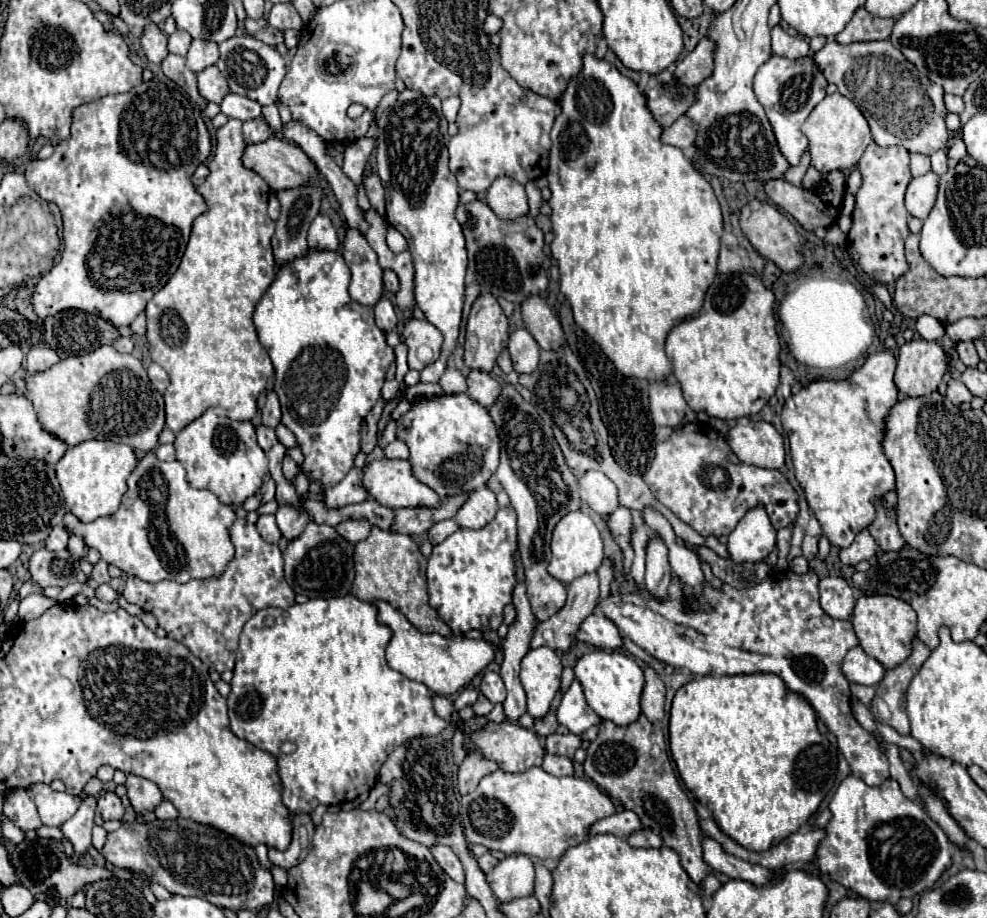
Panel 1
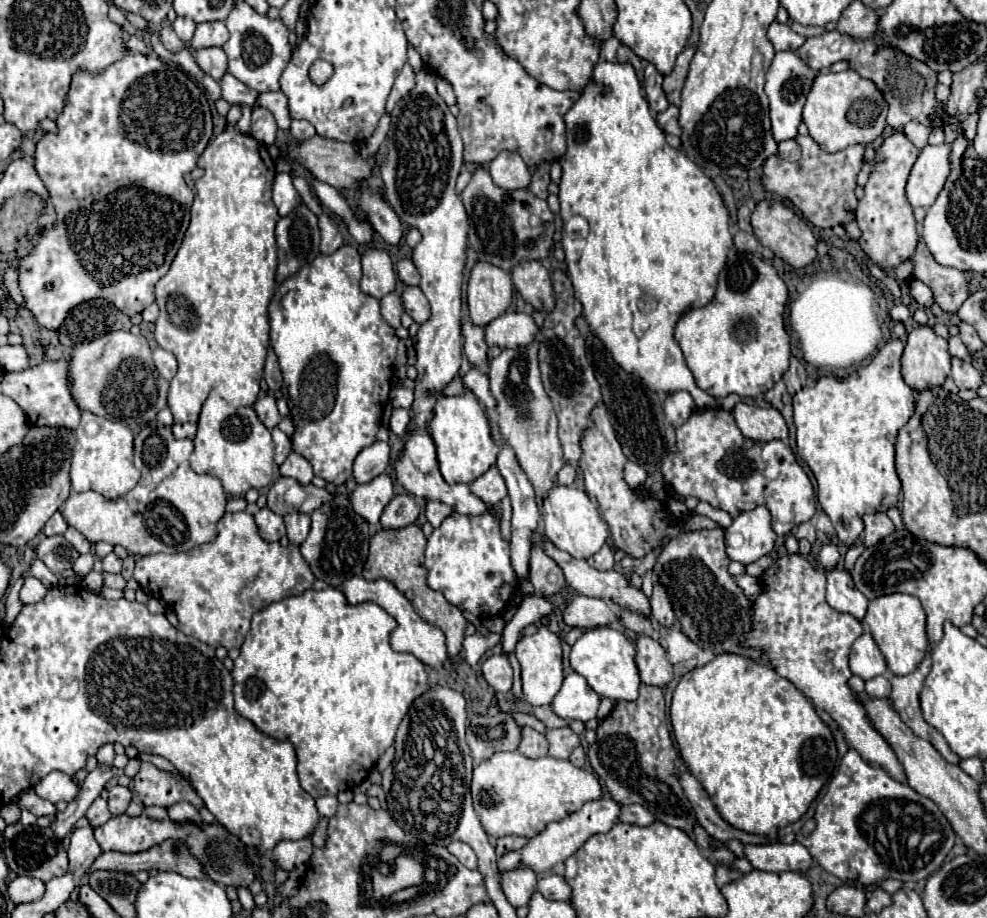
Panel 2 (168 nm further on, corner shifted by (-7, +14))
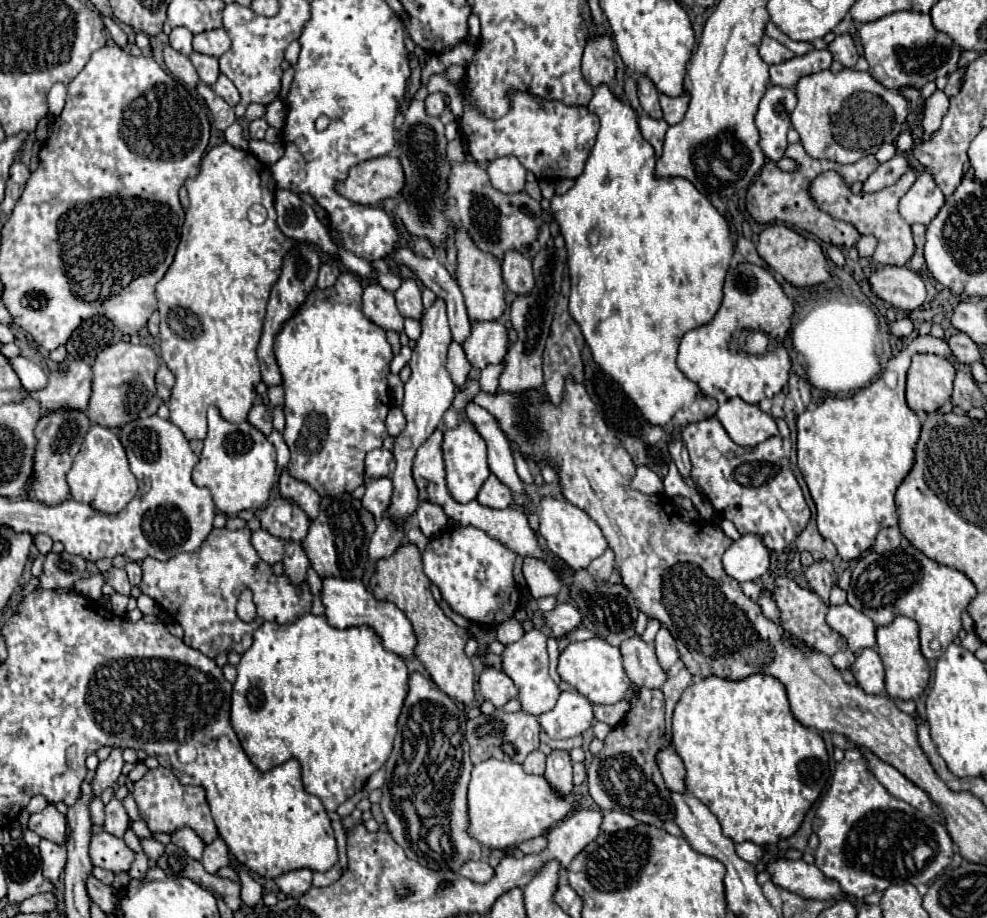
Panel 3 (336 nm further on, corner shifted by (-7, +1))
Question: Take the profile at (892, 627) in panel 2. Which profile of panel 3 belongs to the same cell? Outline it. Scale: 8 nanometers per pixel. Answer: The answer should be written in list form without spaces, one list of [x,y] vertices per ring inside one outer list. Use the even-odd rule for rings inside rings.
[[[898,616],[892,624],[876,630],[876,640],[878,640],[878,654],[886,668],[886,694],[890,698],[916,700],[926,690],[930,680],[930,666],[920,652],[916,622],[912,618]]]

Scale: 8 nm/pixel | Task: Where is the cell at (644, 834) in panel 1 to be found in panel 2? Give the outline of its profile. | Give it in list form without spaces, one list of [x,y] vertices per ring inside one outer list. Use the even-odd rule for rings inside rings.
[[[624,805],[622,813],[620,813],[620,821],[626,821],[630,825],[638,825],[638,827],[648,827],[652,825],[656,819],[652,813],[648,813],[648,809],[644,809],[642,805]]]

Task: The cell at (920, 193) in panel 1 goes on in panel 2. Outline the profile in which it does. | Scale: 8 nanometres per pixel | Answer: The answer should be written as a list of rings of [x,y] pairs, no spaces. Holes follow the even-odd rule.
[[[950,117],[950,121],[944,125],[944,133],[946,141],[942,145],[926,145],[912,167],[906,185],[906,197],[912,207],[920,205],[928,209],[936,201],[948,179],[952,143],[956,141],[956,137],[962,135],[960,121]]]

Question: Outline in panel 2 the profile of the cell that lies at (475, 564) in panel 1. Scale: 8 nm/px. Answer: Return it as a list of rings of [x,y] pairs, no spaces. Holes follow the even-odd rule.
[[[492,509],[482,515],[452,513],[444,525],[434,529],[426,547],[428,587],[440,591],[448,603],[476,617],[498,615],[510,595],[518,589],[516,575],[510,565],[508,541],[500,535],[500,511]]]

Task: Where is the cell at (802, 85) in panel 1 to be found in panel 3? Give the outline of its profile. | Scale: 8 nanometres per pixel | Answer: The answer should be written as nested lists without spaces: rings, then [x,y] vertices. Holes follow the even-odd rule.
[[[768,86],[764,92],[758,112],[756,112],[756,128],[760,132],[760,148],[770,160],[780,160],[788,146],[786,132],[790,128],[790,114],[796,108],[796,96],[792,88]]]

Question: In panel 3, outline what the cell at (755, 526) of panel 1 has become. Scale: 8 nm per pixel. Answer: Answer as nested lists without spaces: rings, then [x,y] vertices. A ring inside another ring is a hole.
[[[744,534],[724,552],[724,570],[738,582],[758,580],[770,566],[770,554],[756,534]]]

